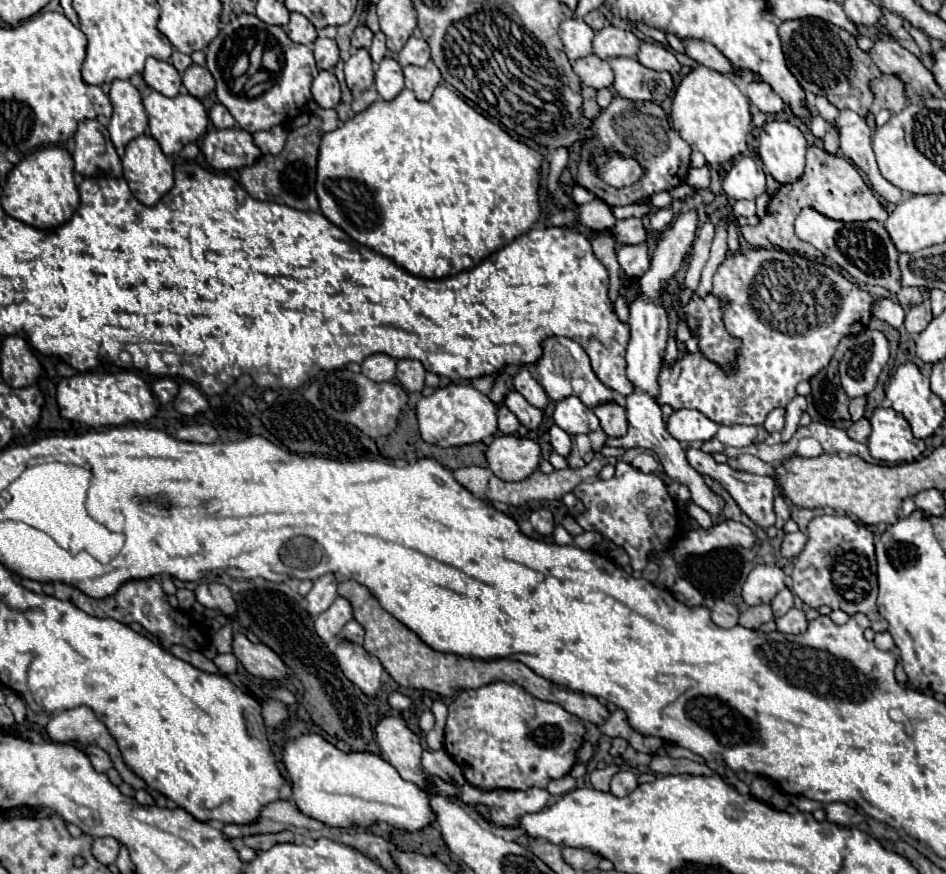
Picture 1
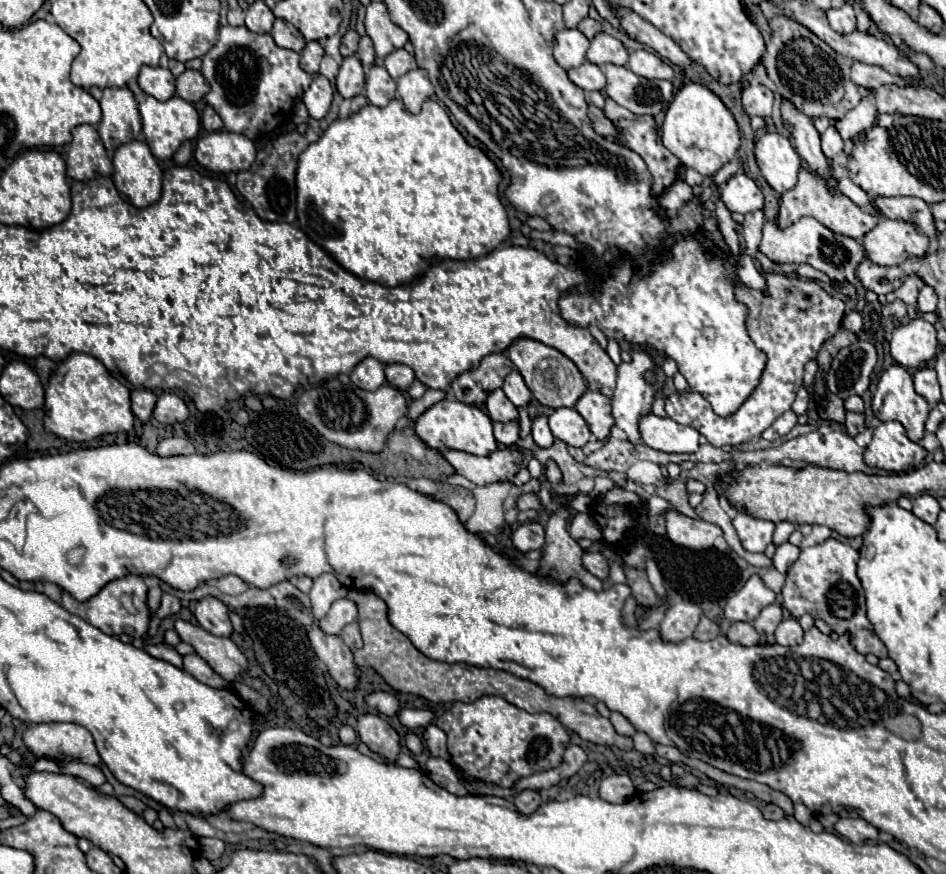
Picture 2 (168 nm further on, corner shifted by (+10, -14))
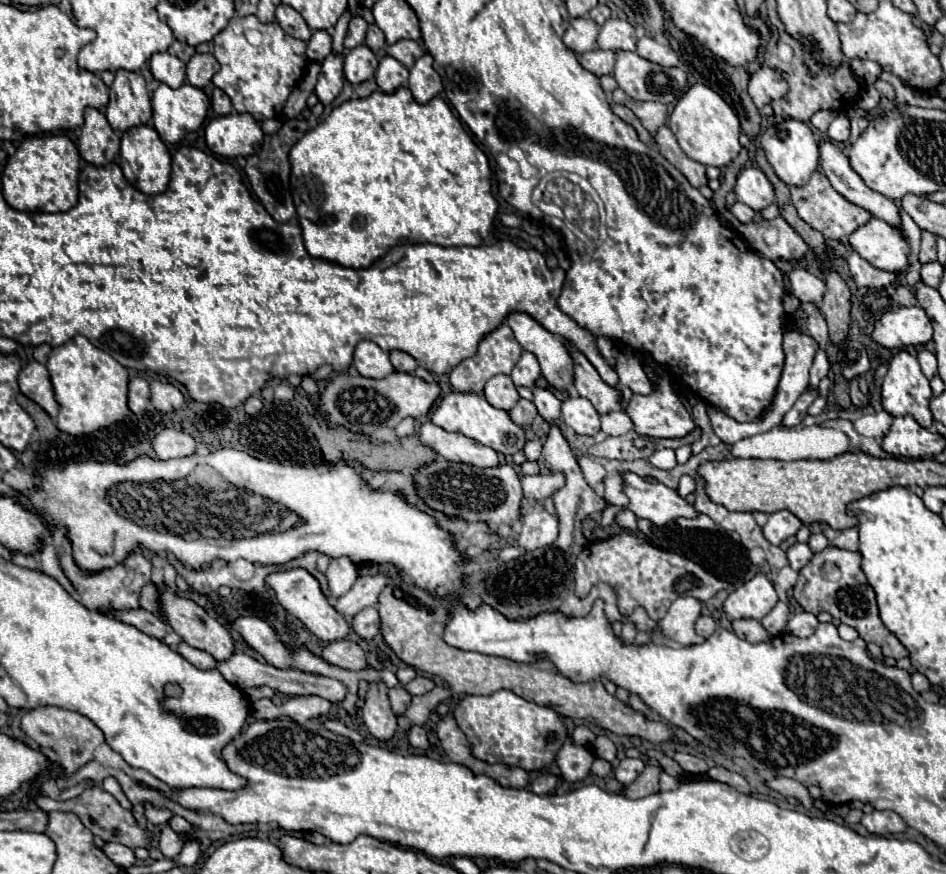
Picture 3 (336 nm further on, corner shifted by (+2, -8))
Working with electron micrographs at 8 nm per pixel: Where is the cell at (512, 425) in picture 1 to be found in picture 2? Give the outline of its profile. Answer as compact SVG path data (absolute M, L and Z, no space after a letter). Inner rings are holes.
M512 420L512 422L494 422L494 436L500 444L504 446L512 446L518 442L520 438L520 422Z

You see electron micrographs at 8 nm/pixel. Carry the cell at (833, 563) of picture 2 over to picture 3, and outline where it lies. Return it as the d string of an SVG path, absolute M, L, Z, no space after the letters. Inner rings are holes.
M828 546L822 552L814 552L812 560L798 572L798 582L794 586L794 598L796 602L812 614L828 612L832 618L838 618L840 622L852 626L862 640L874 642L882 648L884 656L890 658L904 658L908 656L908 650L900 644L900 640L882 624L878 616L878 606L874 598L872 586L866 582L866 576L860 566L860 554Z

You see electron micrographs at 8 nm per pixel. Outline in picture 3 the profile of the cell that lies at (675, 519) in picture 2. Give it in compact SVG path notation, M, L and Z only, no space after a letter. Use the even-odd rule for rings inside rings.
M632 472L622 474L622 478L624 478L624 492L626 492L626 496L630 498L630 504L628 504L627 507L615 505L605 507L601 518L602 527L613 524L616 514L627 508L628 510L632 510L638 518L648 518L648 520L650 520L652 524L656 524L656 526L666 526L668 522L672 522L672 520L676 520L676 518L696 518L696 516L700 516L698 510L696 510L686 498L682 498L676 490L672 490L672 488L660 484L660 482L644 480L644 478L640 478L640 476L632 474Z

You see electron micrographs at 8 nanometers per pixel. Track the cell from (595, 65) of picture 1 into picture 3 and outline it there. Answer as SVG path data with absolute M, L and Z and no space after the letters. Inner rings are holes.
M590 50L590 52L582 54L578 60L580 60L582 68L586 68L588 72L592 72L594 76L600 78L600 76L612 74L616 54L614 52L606 52L606 50Z

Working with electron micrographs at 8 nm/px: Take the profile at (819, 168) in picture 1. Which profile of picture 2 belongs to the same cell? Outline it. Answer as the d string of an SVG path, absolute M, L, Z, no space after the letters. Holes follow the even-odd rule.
M802 168L798 174L796 188L788 190L782 194L782 204L780 204L780 216L778 216L778 226L786 228L794 222L798 222L802 216L810 216L816 218L818 222L822 222L826 228L830 228L836 234L842 236L850 236L854 240L862 240L862 236L872 230L876 226L876 218L862 212L848 196L842 196L836 190L828 190L824 186L824 180L820 180L814 172ZM834 192L834 194L832 194Z

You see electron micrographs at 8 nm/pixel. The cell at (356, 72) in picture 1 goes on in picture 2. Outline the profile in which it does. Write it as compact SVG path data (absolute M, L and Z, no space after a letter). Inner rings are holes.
M356 56L344 58L340 74L336 76L336 88L344 98L354 98L364 92L364 70Z

